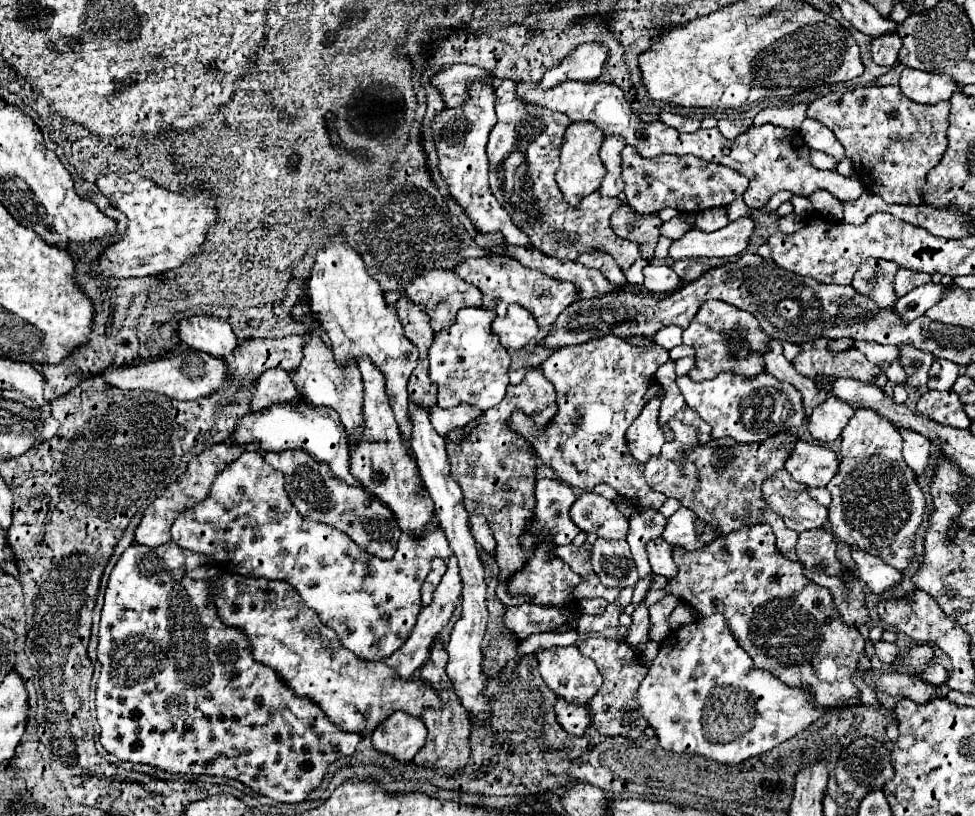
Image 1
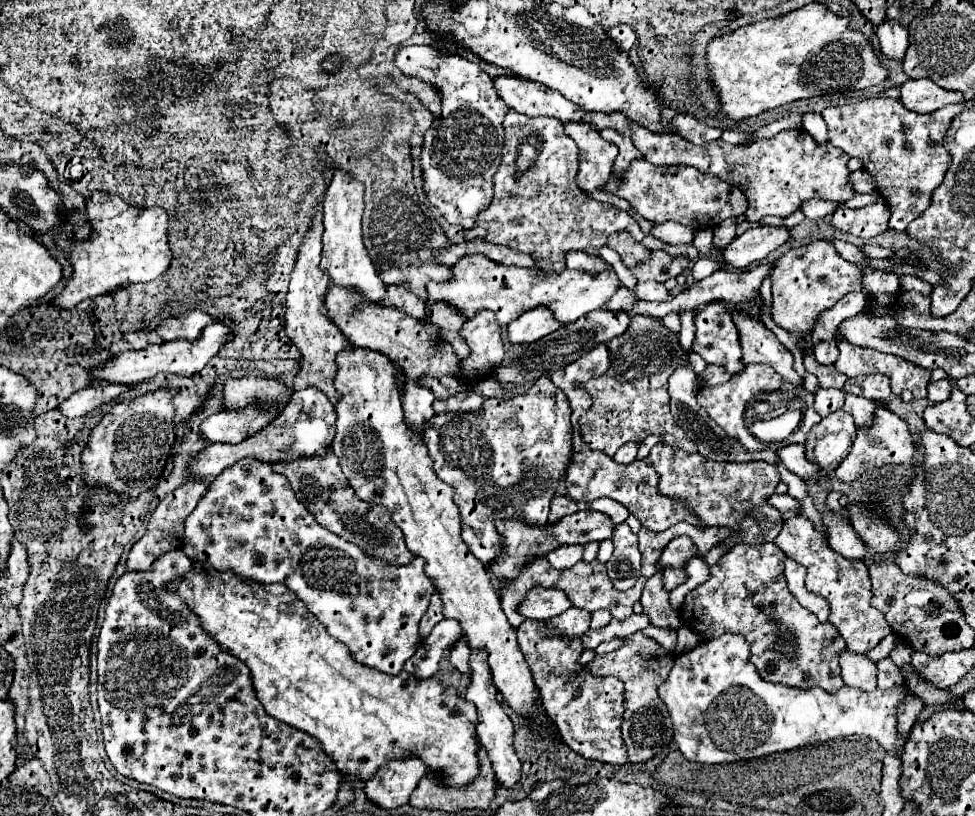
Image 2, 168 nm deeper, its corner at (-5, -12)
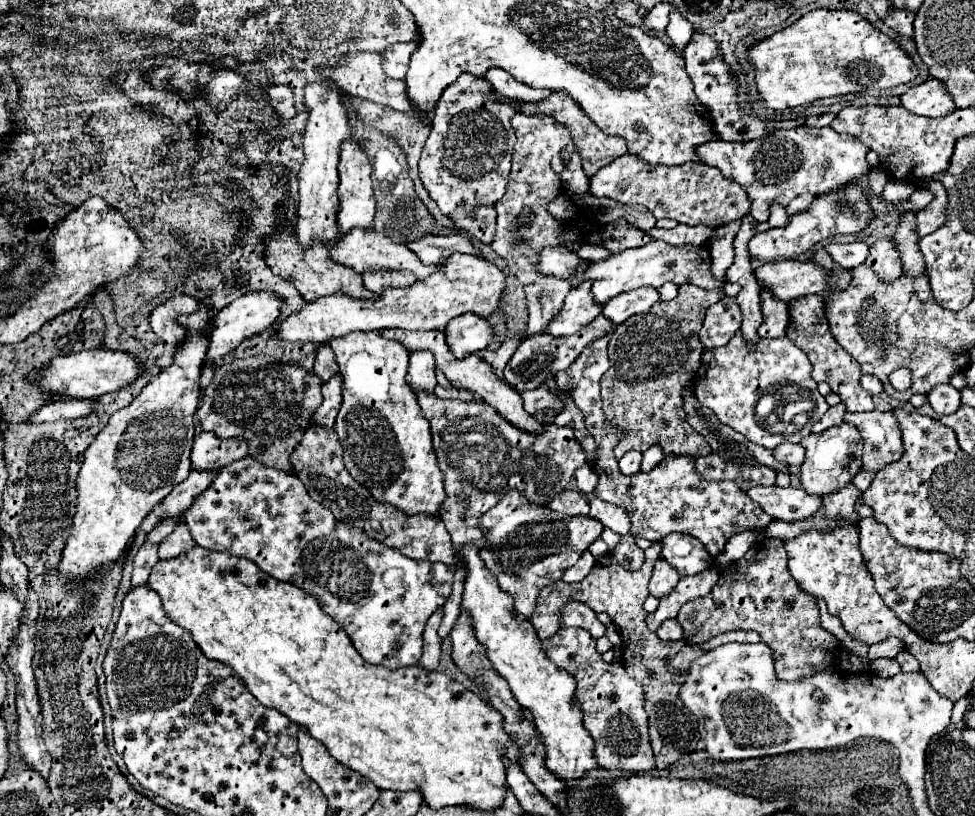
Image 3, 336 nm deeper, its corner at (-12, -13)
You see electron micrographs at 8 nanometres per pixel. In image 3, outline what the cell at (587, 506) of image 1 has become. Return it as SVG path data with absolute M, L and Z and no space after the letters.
M508 491L498 501L496 507L492 507L488 513L484 513L480 517L480 529L482 529L484 537L486 537L486 545L480 549L482 561L486 563L486 567L498 579L502 591L512 595L514 613L522 615L524 619L530 619L530 615L536 609L536 601L538 601L540 589L562 579L564 571L568 567L572 567L580 559L580 555L588 549L588 545L600 537L602 523L592 519L592 517L570 517L570 515L556 513L556 511L552 511L548 507L536 505L536 503L528 503L526 495L522 495L520 491Z

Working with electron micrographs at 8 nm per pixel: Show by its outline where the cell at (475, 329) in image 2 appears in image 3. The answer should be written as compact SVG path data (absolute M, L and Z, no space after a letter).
M466 313L458 319L452 319L446 327L446 343L452 349L454 355L470 355L486 349L486 345L492 341L494 333L492 327L486 323L486 319Z

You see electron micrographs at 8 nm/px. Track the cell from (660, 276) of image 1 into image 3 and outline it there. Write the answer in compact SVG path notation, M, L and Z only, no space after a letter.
M654 287L624 291L622 295L616 295L614 299L610 299L610 303L604 305L602 315L610 319L614 325L620 325L622 321L626 321L636 313L646 313L658 299L660 295Z

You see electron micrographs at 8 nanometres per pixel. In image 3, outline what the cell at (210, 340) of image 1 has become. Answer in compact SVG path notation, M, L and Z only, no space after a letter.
M174 295L168 301L164 301L162 305L158 305L152 315L150 315L150 325L152 331L168 345L178 347L178 343L184 337L182 327L176 323L176 317L182 313L194 313L198 309L198 301L190 295Z

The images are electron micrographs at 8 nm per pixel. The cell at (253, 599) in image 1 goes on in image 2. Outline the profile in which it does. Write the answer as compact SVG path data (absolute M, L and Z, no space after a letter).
M193 562L185 580L173 582L171 588L175 588L187 606L201 618L201 626L221 644L221 648L227 648L249 666L257 698L265 712L315 736L321 742L321 748L337 762L337 768L349 778L365 782L389 758L403 758L409 754L419 756L429 770L445 776L443 782L451 786L463 786L479 774L475 746L475 726L479 720L475 704L459 698L453 688L447 688L433 678L419 680L405 672L389 676L355 662L347 646L329 636L325 626L291 590L287 590L287 586L249 584L231 572L219 572L209 564Z

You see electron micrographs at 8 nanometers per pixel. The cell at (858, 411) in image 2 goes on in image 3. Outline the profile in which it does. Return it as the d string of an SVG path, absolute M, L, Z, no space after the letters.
M806 295L798 297L796 301L790 303L790 323L786 327L786 337L790 337L798 347L808 355L810 363L814 365L812 377L820 383L828 383L836 395L840 395L842 403L846 405L848 411L874 411L872 395L862 389L860 377L862 369L846 351L836 343L836 339L828 331L828 319L824 315L824 301L820 295Z

